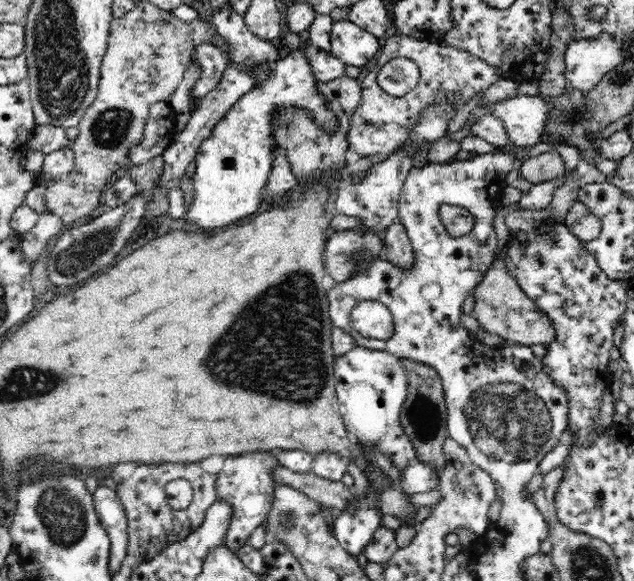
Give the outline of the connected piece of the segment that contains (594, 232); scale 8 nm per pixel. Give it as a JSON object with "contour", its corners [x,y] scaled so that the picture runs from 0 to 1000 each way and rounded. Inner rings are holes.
{"contour":[[[913,346],[894,367],[890,387],[918,417],[943,411],[950,398],[948,380]]]}

